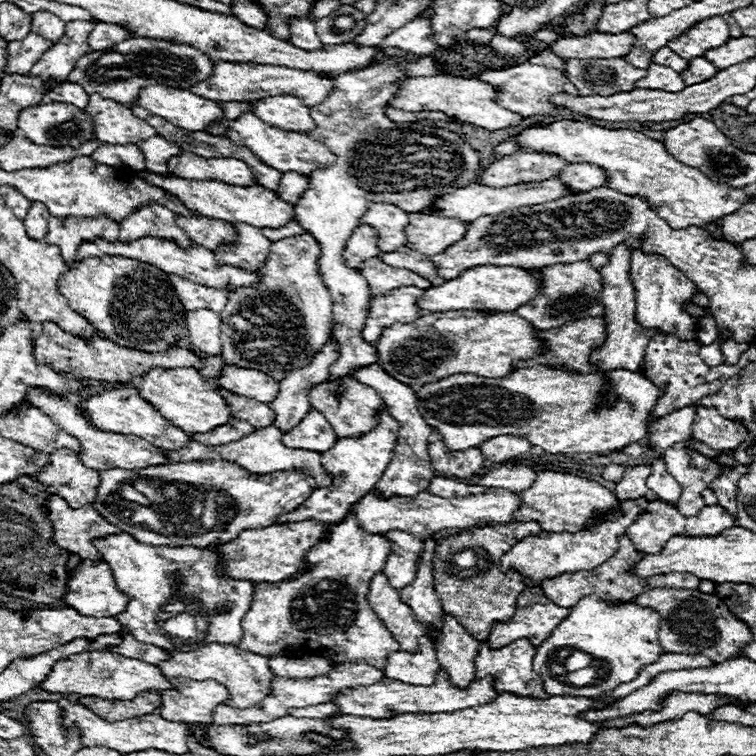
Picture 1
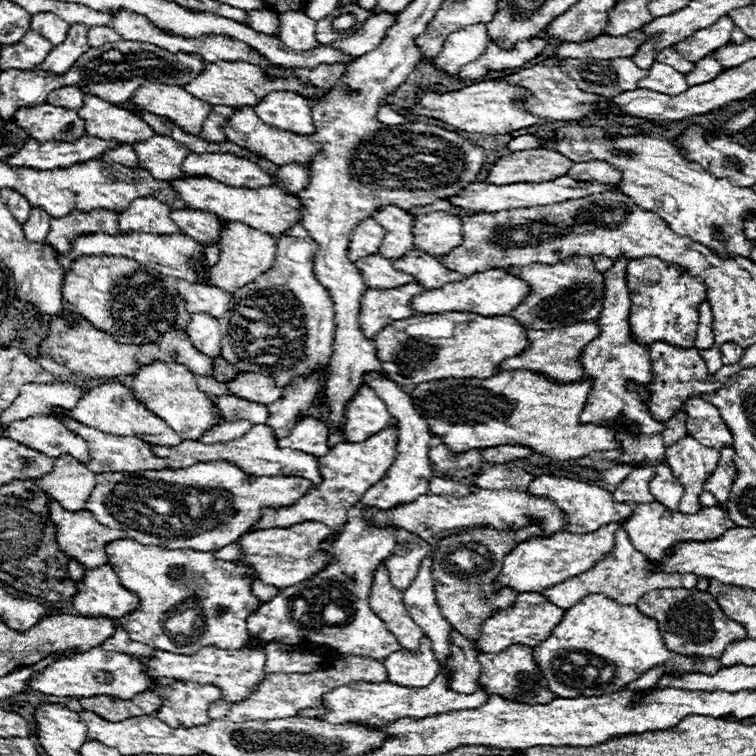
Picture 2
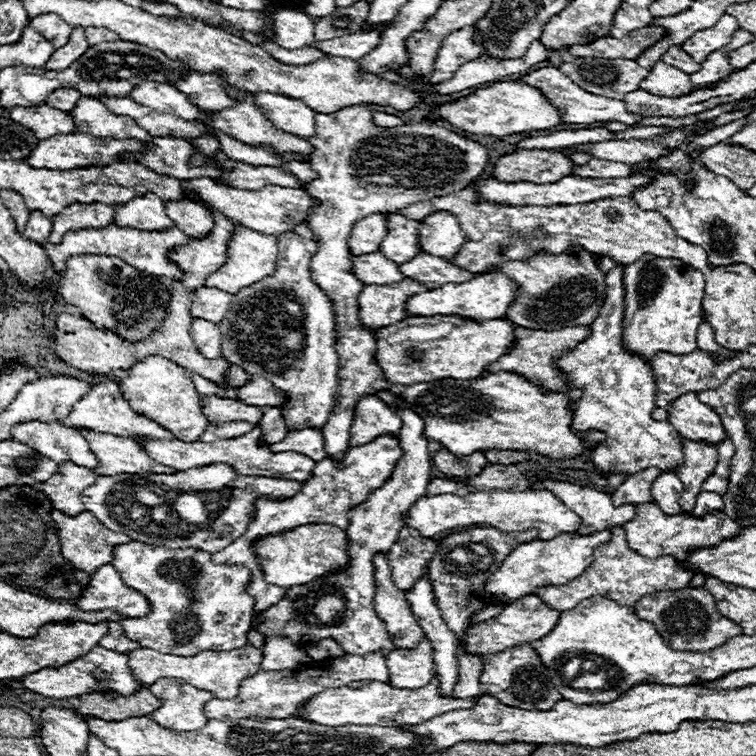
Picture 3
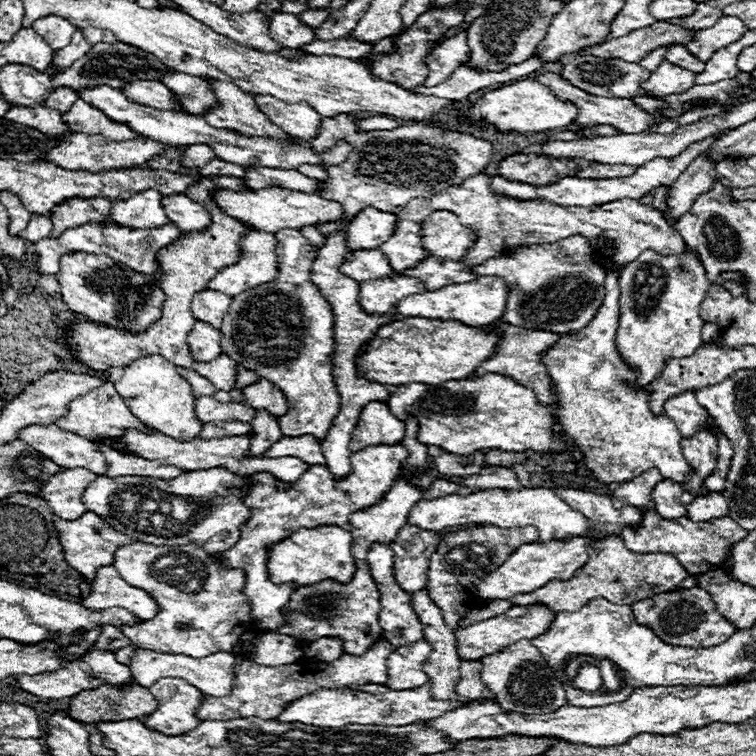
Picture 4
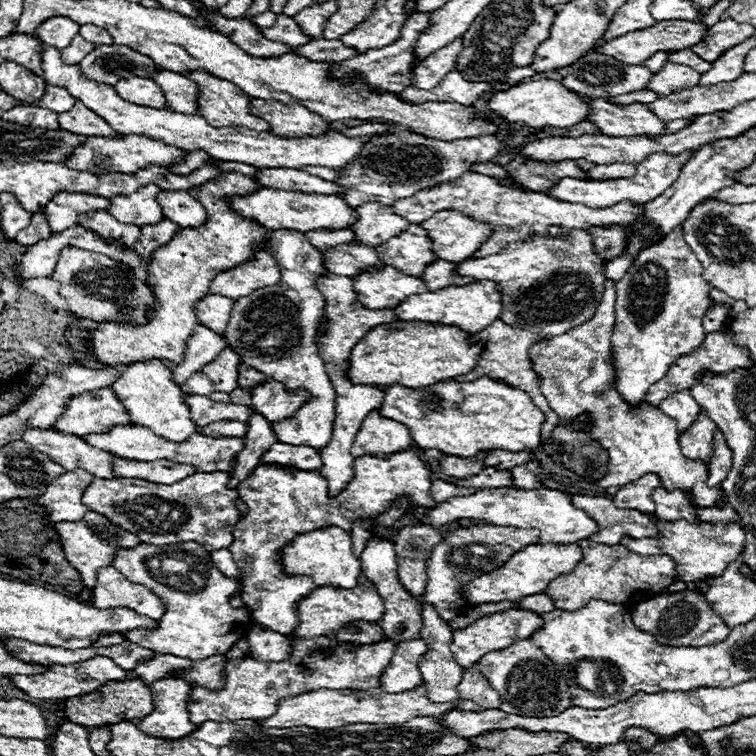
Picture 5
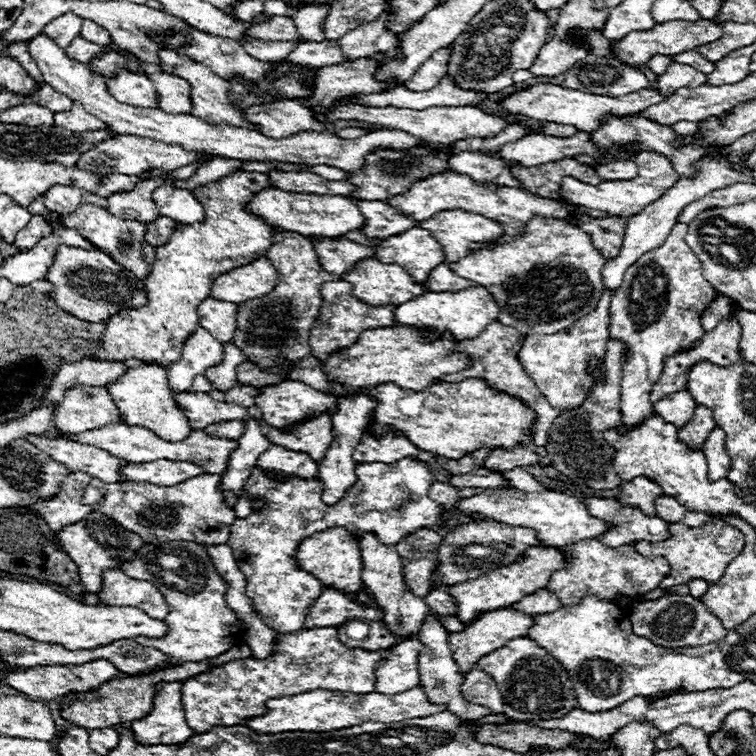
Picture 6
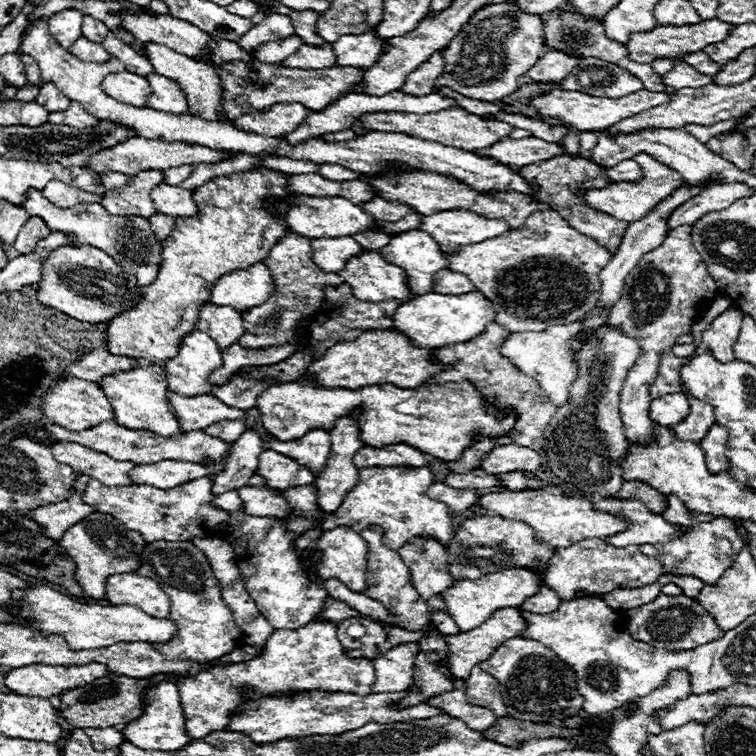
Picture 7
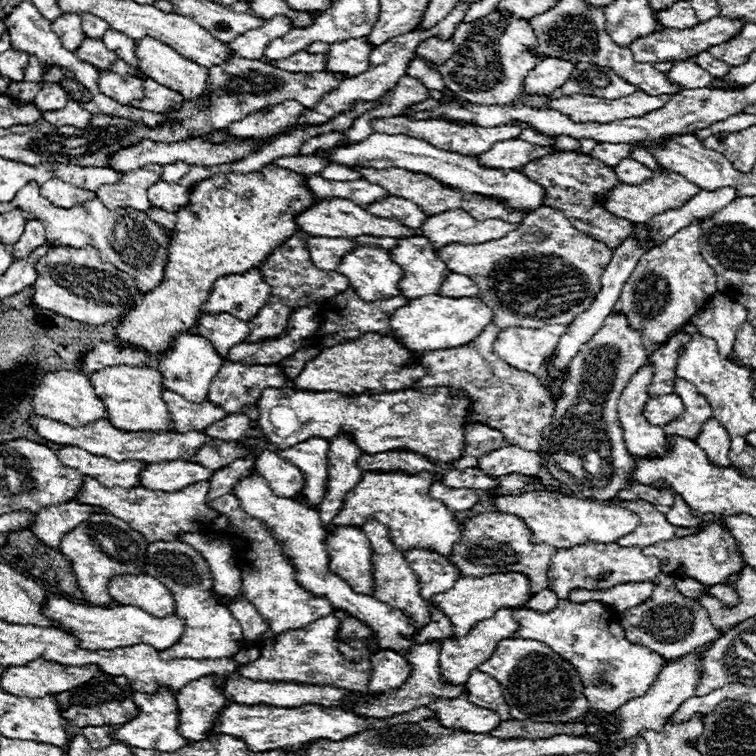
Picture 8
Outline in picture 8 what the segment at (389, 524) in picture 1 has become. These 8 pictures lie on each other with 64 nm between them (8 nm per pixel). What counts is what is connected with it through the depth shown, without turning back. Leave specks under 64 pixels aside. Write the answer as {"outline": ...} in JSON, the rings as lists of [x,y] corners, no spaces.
{"outline":[[[528,492],[520,496],[498,496],[496,498],[496,508],[506,514],[514,514],[522,518],[532,532],[530,540],[534,544],[546,542],[556,548],[572,548],[578,544],[586,542],[600,542],[600,544],[612,544],[618,542],[622,536],[630,534],[636,530],[640,524],[638,514],[614,506],[614,504],[600,504],[600,502],[590,502],[590,500],[580,500],[580,498],[570,498],[558,492]]]}

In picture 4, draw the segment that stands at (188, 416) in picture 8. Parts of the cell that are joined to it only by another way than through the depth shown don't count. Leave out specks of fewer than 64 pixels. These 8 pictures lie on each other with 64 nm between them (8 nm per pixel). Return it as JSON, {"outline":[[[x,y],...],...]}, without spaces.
{"outline":[[[198,396],[194,400],[194,412],[202,424],[206,422],[252,422],[256,410],[236,402],[216,402],[210,396]]]}

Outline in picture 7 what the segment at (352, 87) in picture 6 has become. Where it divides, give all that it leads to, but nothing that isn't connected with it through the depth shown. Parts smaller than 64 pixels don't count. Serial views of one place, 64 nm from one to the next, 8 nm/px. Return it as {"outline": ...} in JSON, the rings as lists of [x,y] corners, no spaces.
{"outline":[[[238,60],[214,66],[214,70],[222,82],[222,114],[228,120],[236,120],[254,110],[266,110],[278,102],[300,102],[310,110],[324,110],[348,88],[362,84],[364,74],[364,70],[338,70],[338,66],[330,70],[286,70],[284,66],[266,66],[258,60],[252,62],[252,68]]]}

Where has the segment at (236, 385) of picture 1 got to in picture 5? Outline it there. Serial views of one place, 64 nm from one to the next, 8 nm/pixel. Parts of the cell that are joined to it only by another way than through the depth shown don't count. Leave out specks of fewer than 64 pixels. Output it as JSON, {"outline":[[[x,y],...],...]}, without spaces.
{"outline":[[[276,380],[252,388],[254,410],[270,422],[282,422],[294,416],[308,400],[312,400],[312,394],[308,390],[290,392],[282,382]]]}

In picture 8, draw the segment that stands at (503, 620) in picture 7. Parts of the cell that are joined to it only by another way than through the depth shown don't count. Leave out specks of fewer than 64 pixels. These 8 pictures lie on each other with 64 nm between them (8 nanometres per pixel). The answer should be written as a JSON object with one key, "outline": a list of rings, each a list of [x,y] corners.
{"outline":[[[498,610],[498,614],[494,614],[492,618],[486,618],[486,622],[476,622],[472,626],[472,630],[466,634],[466,638],[458,638],[458,642],[454,642],[452,638],[442,640],[440,660],[438,660],[442,682],[464,684],[468,680],[470,672],[476,670],[482,662],[486,662],[492,656],[492,652],[496,650],[500,640],[512,638],[514,630],[516,630],[516,622],[512,618],[512,610]]]}

